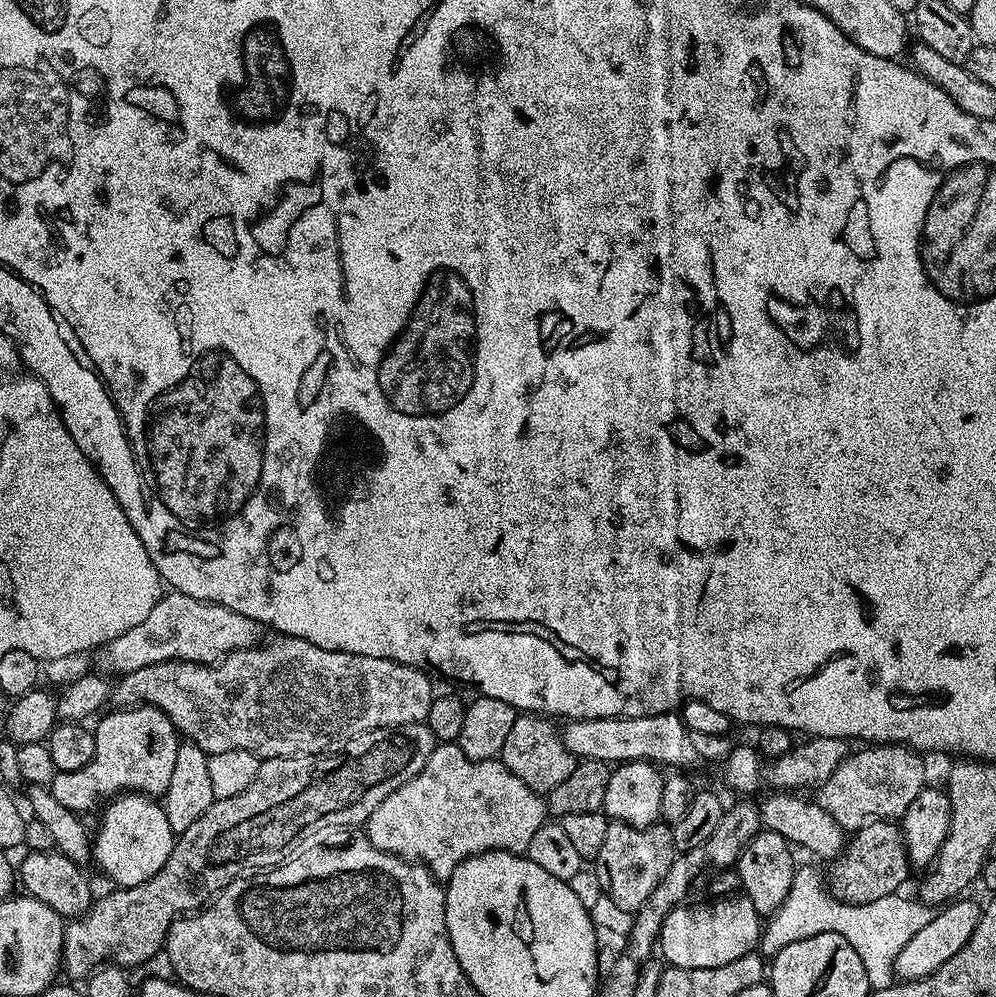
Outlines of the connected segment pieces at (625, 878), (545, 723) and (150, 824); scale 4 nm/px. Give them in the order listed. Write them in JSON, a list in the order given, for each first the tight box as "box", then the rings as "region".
[{"box":[598,822,677,913],"region":[[[663,822],[651,824],[649,828],[609,823],[598,857],[598,864],[604,867],[604,876],[608,879],[607,895],[612,896],[622,910],[637,913],[650,900],[677,855],[671,827]]]},{"box":[498,714,578,794],"region":[[[540,714],[517,715],[498,757],[500,763],[518,774],[518,778],[522,778],[530,790],[541,794],[552,792],[554,786],[570,778],[578,763],[578,757],[565,746],[563,735],[551,723],[555,724]]]},{"box":[94,794,174,885],"region":[[[121,794],[103,812],[100,829],[94,832],[94,860],[104,867],[106,875],[112,876],[113,885],[145,884],[162,870],[166,858],[172,853],[174,834],[170,822],[166,822],[163,807],[143,794]]]}]

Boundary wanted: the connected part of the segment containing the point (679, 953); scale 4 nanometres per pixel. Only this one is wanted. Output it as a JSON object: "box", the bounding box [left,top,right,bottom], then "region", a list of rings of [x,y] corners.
{"box":[662,894,762,967],"region":[[[728,894],[716,898],[712,908],[696,908],[693,912],[686,907],[672,912],[670,923],[662,936],[662,946],[664,942],[666,951],[676,952],[675,963],[679,967],[729,964],[736,958],[742,958],[745,952],[757,951],[762,935],[762,917],[758,910],[754,910],[748,896]]]}

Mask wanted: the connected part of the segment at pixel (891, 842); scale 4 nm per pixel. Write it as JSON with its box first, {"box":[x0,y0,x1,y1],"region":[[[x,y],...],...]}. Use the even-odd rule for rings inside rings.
{"box":[826,820,908,904],"region":[[[875,820],[866,826],[855,829],[856,836],[847,841],[846,847],[831,861],[832,869],[826,872],[826,887],[837,900],[847,904],[865,904],[878,898],[886,898],[908,880],[908,849],[902,839],[899,823]]]}

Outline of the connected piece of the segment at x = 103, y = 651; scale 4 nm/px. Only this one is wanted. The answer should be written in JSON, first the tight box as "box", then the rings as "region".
{"box":[95,590,261,674],"region":[[[172,590],[161,595],[159,602],[138,626],[130,626],[126,634],[101,644],[95,649],[96,664],[101,673],[127,674],[151,664],[180,660],[185,664],[217,664],[232,652],[253,647],[261,639],[261,625],[221,604],[211,604]]]}

